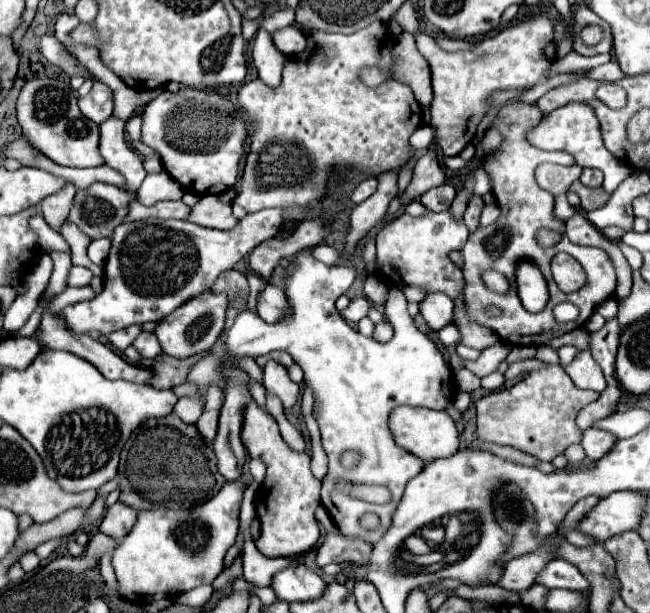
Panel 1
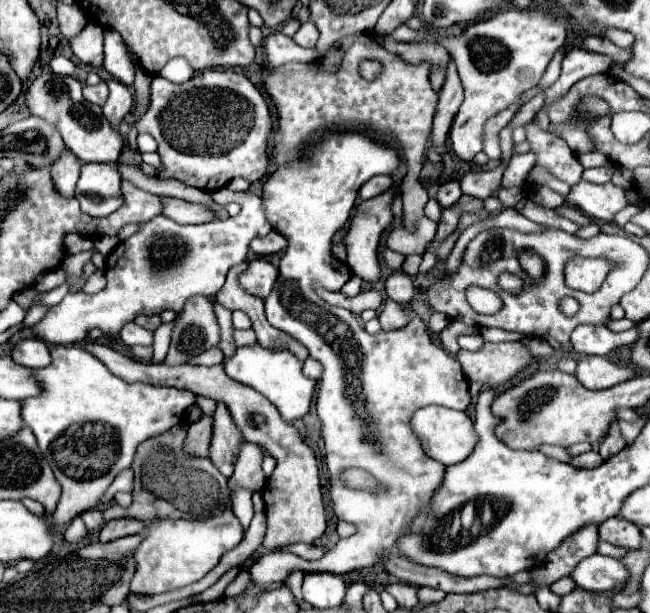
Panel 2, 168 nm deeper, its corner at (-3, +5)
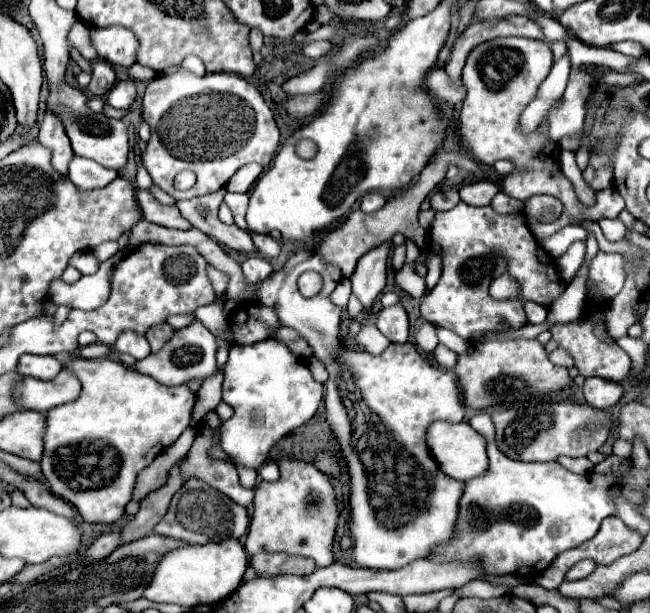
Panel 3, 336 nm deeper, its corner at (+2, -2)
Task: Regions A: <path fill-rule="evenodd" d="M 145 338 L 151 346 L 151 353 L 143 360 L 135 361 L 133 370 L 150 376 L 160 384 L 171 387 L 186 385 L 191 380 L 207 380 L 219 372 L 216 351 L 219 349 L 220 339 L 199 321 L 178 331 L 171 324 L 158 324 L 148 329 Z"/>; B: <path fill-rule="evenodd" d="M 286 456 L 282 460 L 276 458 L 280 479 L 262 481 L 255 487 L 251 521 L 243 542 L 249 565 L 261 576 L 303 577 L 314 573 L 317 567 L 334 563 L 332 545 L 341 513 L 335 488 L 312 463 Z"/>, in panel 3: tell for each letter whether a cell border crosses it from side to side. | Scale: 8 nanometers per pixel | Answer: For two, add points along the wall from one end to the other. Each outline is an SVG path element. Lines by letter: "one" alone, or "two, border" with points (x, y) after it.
A: two, border (176, 330), (173, 336), (158, 351), (151, 353)
B: two, border (248, 556), (261, 551), (283, 552), (307, 557), (316, 567)

